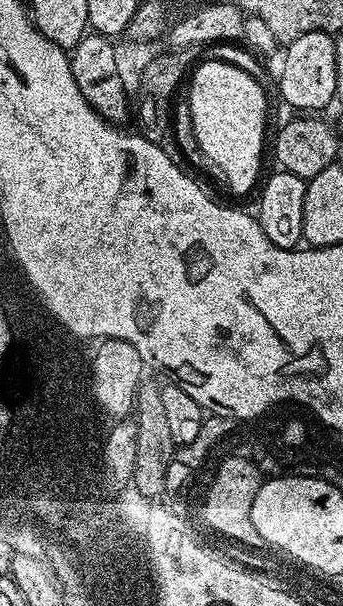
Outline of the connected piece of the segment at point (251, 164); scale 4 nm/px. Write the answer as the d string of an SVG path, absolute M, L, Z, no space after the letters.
M205 60L200 64L201 61L192 69L187 93L197 145L201 147L202 157L221 171L230 190L237 196L245 196L253 187L253 191L258 187L263 176L261 151L267 148L265 115L270 101L262 81L244 72L239 65L225 60Z

